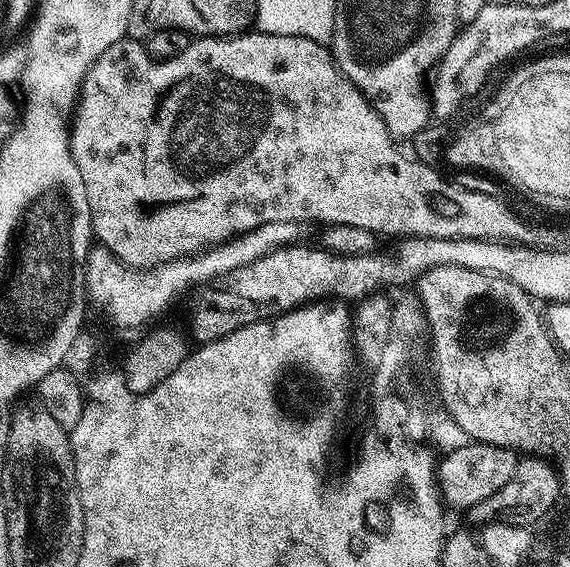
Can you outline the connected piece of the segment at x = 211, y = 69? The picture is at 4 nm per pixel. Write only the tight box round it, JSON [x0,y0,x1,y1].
[70,30,549,270]

